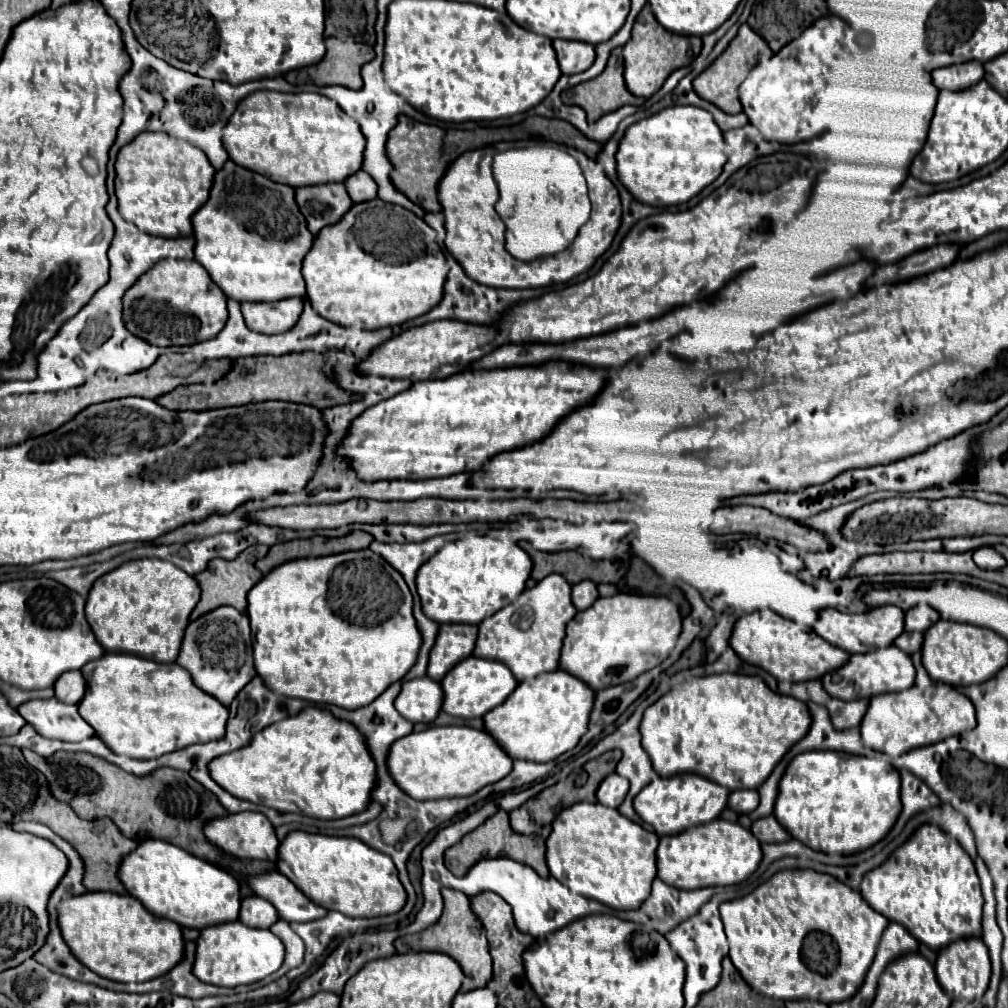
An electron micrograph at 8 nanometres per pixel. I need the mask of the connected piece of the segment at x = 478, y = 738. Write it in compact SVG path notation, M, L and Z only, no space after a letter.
M434 726L424 732L412 732L410 736L400 738L392 744L388 754L388 770L394 776L394 782L406 790L414 800L438 800L446 796L470 796L480 788L494 784L512 772L514 758L508 756L502 746L486 732L470 726Z

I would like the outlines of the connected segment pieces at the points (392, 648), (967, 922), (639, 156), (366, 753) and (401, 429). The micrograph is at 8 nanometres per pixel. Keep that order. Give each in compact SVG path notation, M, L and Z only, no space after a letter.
M358 550L358 552L342 552L334 556L320 556L320 558L300 558L300 560L290 560L278 568L274 568L270 574L266 574L254 590L248 594L248 610L246 610L254 634L254 664L258 676L264 678L266 686L270 690L284 694L284 696L294 696L302 698L308 702L320 702L320 704L334 704L346 710L356 710L362 706L368 706L374 702L390 684L402 680L410 666L414 666L414 658L418 658L418 646L422 646L422 634L418 634L418 626L412 616L412 594L402 580L402 574L394 570L382 556L374 554L372 550Z
M922 826L884 864L864 874L862 898L890 922L904 926L930 950L982 936L982 892L974 862L960 844L936 826Z
M672 106L632 124L616 152L616 174L626 190L648 206L674 206L688 202L704 186L712 184L726 162L720 150L722 132L712 116L696 106Z
M308 706L300 714L282 722L274 722L256 734L244 750L224 754L210 762L210 776L236 798L246 798L248 802L264 804L278 812L294 812L322 820L336 820L364 812L372 802L370 790L374 790L374 774L374 758L370 758L370 750L366 750L366 740L358 734L358 728L346 720L334 718L332 712L314 706Z
M550 362L546 366L514 370L476 370L448 376L446 380L414 382L408 390L364 410L348 428L336 454L350 460L358 478L438 478L458 472L478 472L494 454L536 442L554 428L558 418L590 402L602 390L606 370Z

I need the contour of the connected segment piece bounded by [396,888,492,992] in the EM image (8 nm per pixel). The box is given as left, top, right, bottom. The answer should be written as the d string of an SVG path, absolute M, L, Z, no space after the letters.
M444 888L442 896L444 896L442 918L424 932L398 938L396 940L396 950L398 952L442 952L442 954L448 954L464 970L466 980L462 982L462 988L460 988L462 992L484 988L488 984L488 980L492 978L492 956L490 956L490 950L488 950L486 932L484 932L480 920L476 918L466 894L462 894L458 890Z

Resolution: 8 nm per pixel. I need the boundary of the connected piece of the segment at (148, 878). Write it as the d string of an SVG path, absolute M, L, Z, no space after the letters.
M144 840L122 860L120 880L128 894L138 898L152 914L168 918L184 928L204 930L238 920L242 902L238 880L224 868L204 862L170 842Z

